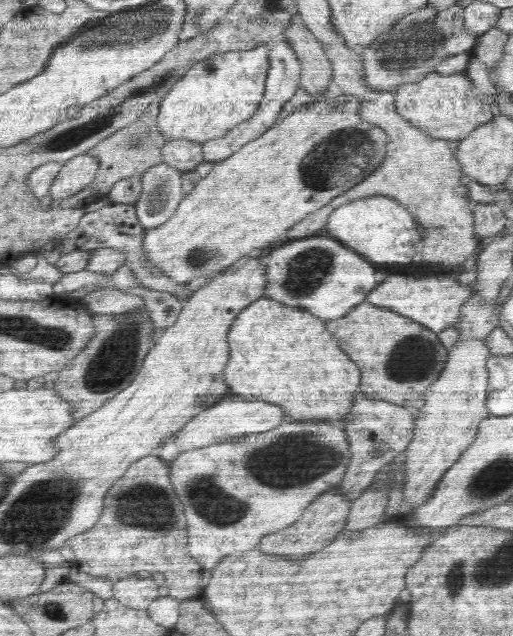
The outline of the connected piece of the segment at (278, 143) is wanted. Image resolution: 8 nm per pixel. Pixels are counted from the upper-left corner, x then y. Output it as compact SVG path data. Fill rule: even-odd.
M348 94L339 96L337 98L321 98L313 104L309 104L305 107L297 109L297 112L293 112L291 116L287 116L283 122L279 122L277 126L269 128L263 136L259 136L257 140L249 142L247 146L243 146L237 154L233 154L231 158L223 160L223 162L217 162L213 166L213 170L209 172L205 178L201 179L196 186L184 195L182 202L179 202L179 207L176 209L175 215L167 218L163 224L156 226L152 229L146 229L145 238L143 238L143 250L146 252L146 264L154 266L156 270L160 270L161 274L168 276L171 280L174 280L177 284L189 283L194 278L199 276L214 276L219 272L225 271L227 266L231 266L233 262L238 261L242 256L257 250L257 248L263 248L271 242L275 242L285 230L289 230L293 224L297 224L299 220L307 217L309 214L315 213L323 206L327 206L329 202L332 202L335 198L345 194L347 190L351 190L351 186L359 185L359 182L363 182L363 178L367 174L373 172L373 168L381 164L381 161L385 158L387 152L388 136L387 133L378 126L365 122L359 115L360 104L362 100L356 96L349 96Z

